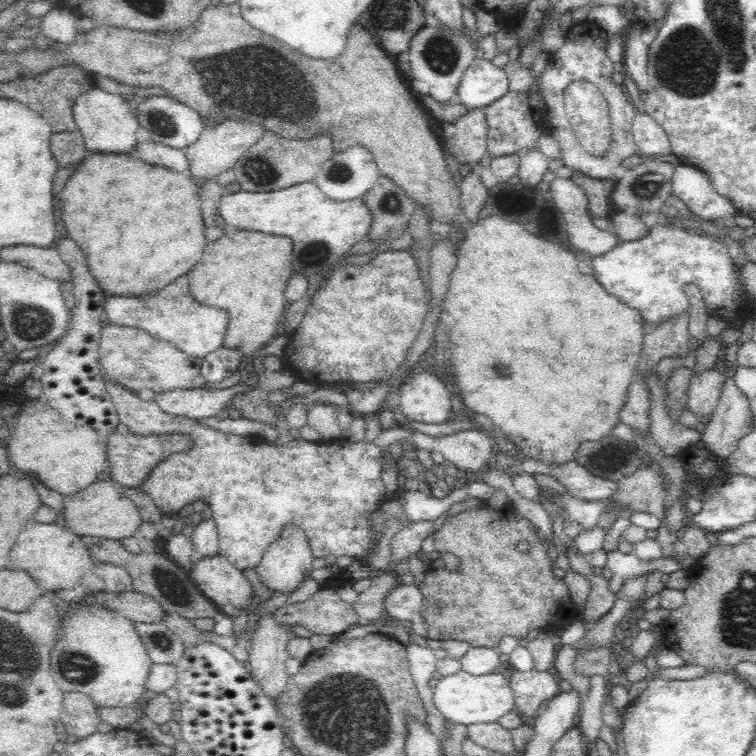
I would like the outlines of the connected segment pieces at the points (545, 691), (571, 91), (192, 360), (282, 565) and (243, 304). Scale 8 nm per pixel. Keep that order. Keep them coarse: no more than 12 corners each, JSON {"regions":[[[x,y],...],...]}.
{"regions":[[[514,670],[508,678],[516,711],[532,723],[559,693],[548,671]],[[574,81],[563,101],[580,146],[594,156],[612,140],[609,104],[591,82]],[[130,326],[101,328],[107,380],[132,392],[202,388],[202,359]],[[288,524],[255,566],[274,592],[292,593],[314,559],[304,532]],[[227,227],[185,275],[222,347],[281,332],[289,237]]]}

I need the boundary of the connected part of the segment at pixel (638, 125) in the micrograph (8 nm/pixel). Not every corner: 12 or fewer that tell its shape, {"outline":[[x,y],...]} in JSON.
{"outline":[[645,112],[632,124],[637,149],[670,154],[665,130]]}

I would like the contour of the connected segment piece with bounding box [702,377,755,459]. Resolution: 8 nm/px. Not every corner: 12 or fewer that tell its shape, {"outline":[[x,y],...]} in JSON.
{"outline":[[728,378],[705,421],[706,449],[722,459],[755,429],[750,400]]}

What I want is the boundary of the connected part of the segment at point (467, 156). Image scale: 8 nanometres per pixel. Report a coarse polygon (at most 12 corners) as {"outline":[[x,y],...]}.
{"outline":[[484,108],[469,110],[446,139],[461,166],[476,166],[487,153]]}

